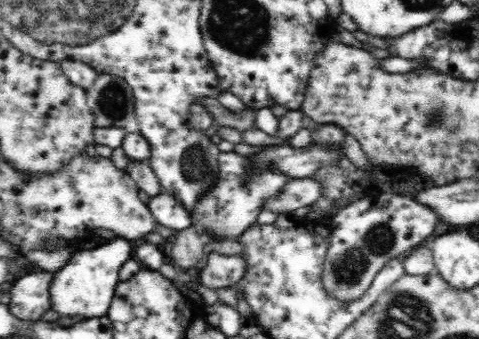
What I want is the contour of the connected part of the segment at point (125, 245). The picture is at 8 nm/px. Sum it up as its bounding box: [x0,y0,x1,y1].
[50,238,132,318]

